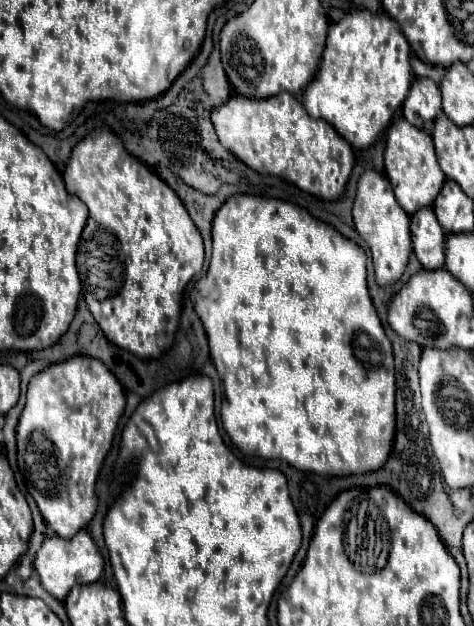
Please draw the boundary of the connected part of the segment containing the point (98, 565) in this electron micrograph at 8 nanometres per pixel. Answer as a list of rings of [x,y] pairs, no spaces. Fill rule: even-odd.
[[[80,530],[72,540],[64,540],[60,536],[46,538],[46,542],[42,544],[42,550],[38,550],[38,554],[36,554],[34,568],[40,576],[42,586],[56,600],[62,602],[68,596],[68,592],[72,590],[74,584],[92,584],[100,578],[100,574],[104,570],[104,558],[98,552],[92,536],[86,530]]]

